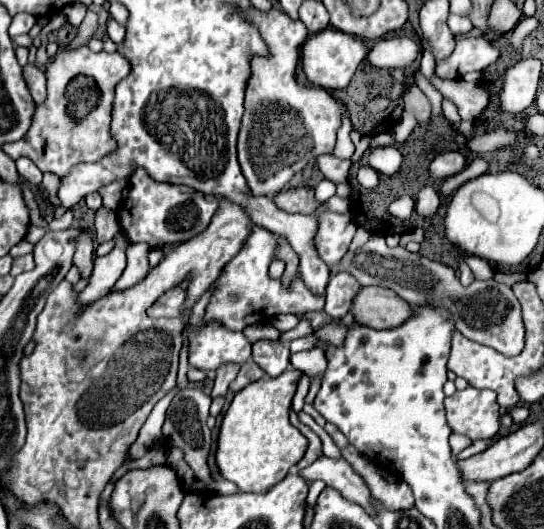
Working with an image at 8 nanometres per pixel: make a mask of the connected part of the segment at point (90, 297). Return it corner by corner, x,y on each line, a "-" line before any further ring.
119,231
115,235
115,247
109,255
105,257
97,257
95,259
95,269
93,269
93,275
87,283
87,287
79,293
81,301
83,303
91,303
103,295
109,293
109,289
113,289
113,285
117,283
117,279
121,277
125,265
127,265
127,259
125,259
125,247
129,245
129,241
125,239
125,235

